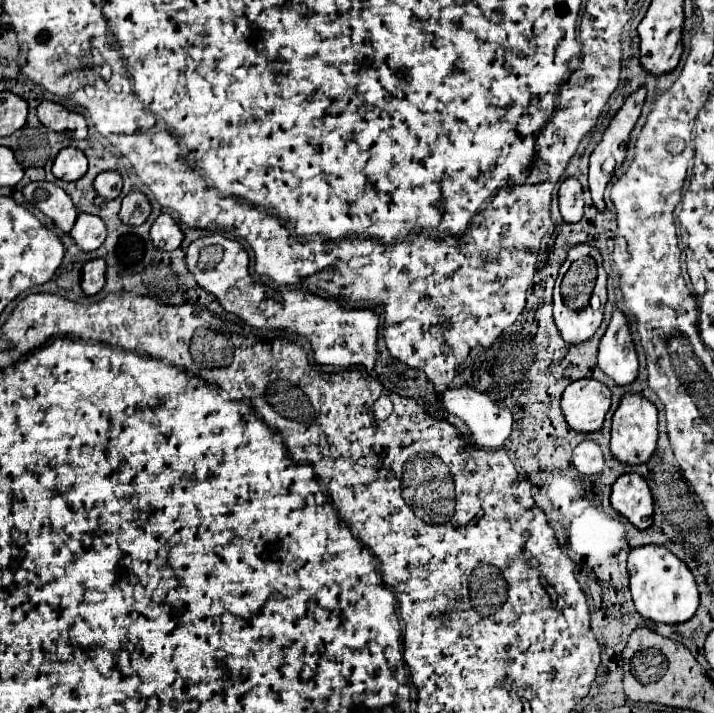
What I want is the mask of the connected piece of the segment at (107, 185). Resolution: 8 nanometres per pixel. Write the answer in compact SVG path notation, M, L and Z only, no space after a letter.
M114 169L114 171L104 171L104 173L100 173L100 175L96 177L94 187L96 187L96 191L98 191L100 197L112 201L112 199L116 199L116 197L120 195L120 191L122 191L122 173L120 173L118 169Z

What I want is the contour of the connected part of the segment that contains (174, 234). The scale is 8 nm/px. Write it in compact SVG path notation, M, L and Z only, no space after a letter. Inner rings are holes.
M162 213L152 229L150 229L150 235L152 235L152 243L156 249L162 249L162 251L174 251L180 247L182 239L184 239L184 233L180 229L180 225L176 223L176 219L168 213Z

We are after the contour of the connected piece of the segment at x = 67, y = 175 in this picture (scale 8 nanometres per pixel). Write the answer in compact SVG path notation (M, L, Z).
M66 147L64 151L60 151L52 165L52 173L62 181L76 181L86 173L86 169L88 169L88 159L76 147Z

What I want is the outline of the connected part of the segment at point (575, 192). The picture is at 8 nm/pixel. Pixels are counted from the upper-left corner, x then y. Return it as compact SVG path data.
M570 177L560 185L558 203L560 203L560 211L566 223L578 223L582 219L584 197L582 197L582 185L578 179Z

